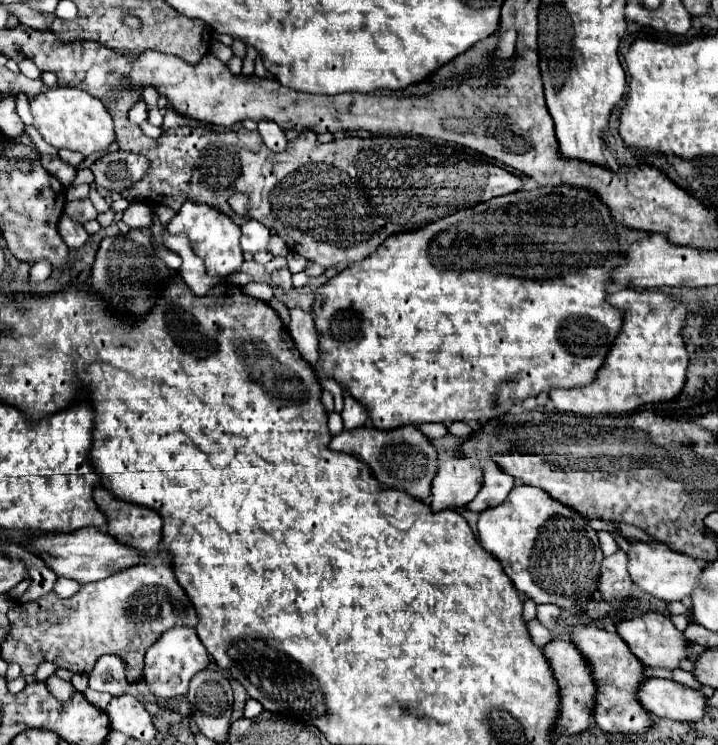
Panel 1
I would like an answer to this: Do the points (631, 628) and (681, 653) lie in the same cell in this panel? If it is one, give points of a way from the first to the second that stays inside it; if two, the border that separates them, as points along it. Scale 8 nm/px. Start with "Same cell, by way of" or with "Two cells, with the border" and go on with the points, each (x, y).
Same cell, by way of (641, 643)

